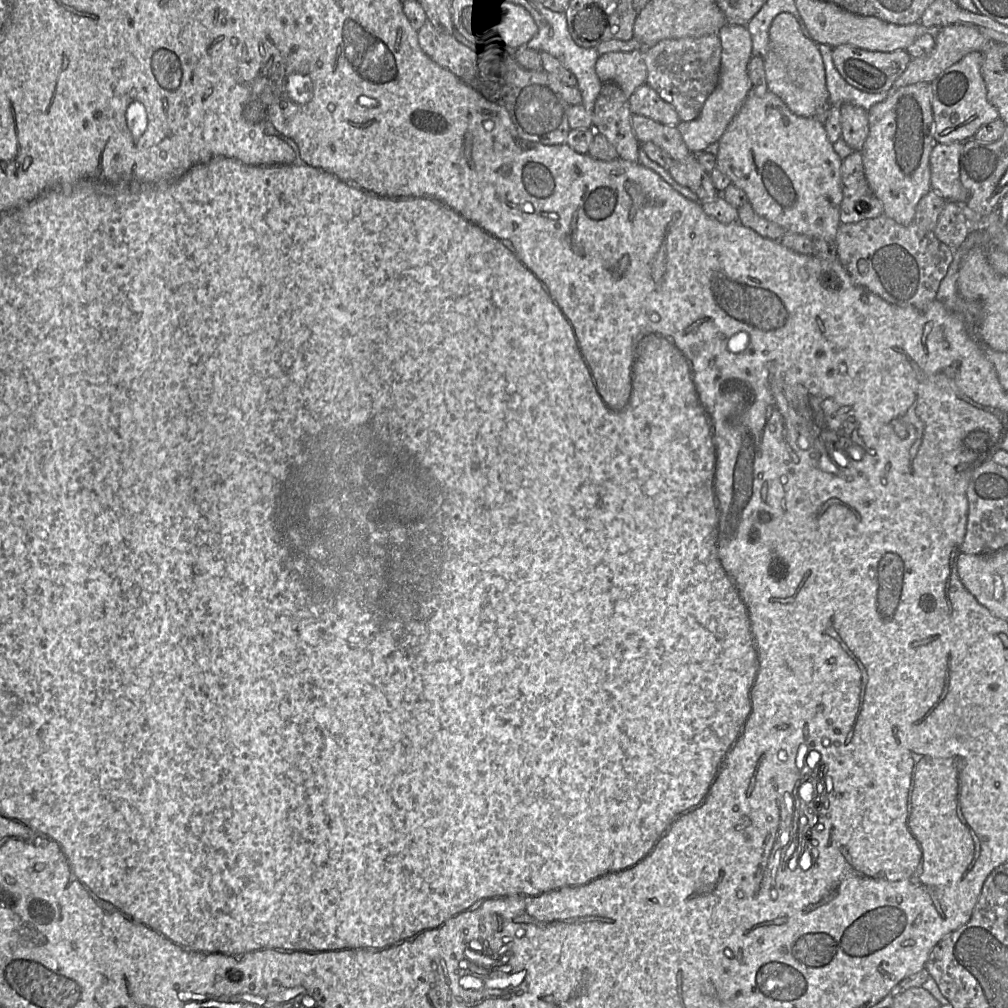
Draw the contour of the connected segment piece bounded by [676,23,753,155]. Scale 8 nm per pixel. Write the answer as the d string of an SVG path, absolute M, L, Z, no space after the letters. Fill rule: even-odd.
M727 23L718 32L721 41L721 64L716 88L706 99L699 116L689 122L680 121L677 129L689 151L699 155L721 138L727 126L738 113L750 94L748 63L752 54L752 40L747 27L740 24Z

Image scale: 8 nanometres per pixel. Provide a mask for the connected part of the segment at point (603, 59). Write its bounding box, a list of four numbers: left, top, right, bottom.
[595,50,647,99]

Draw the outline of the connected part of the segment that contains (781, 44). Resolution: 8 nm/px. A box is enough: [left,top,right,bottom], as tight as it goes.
[763,12,830,117]

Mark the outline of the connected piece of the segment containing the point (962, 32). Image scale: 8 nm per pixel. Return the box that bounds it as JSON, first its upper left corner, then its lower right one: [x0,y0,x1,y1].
[893,25,989,89]

